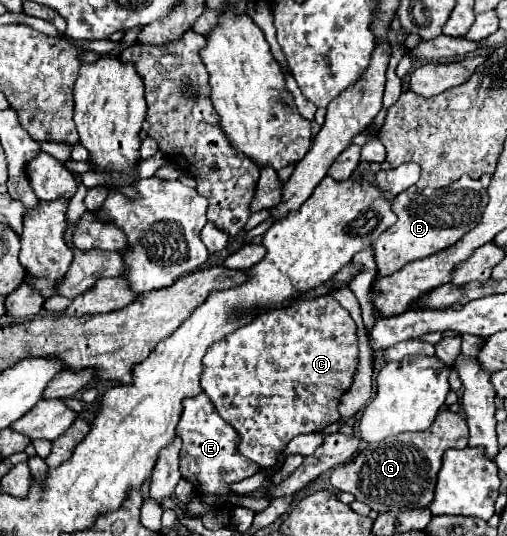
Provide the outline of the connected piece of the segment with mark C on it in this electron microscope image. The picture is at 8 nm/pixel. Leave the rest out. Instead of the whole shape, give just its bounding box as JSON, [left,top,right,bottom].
[201,294,359,468]

